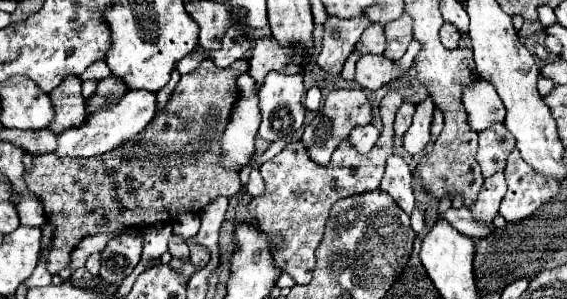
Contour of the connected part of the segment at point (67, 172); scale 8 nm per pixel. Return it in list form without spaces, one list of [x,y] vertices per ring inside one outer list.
[[[210,58],[204,60],[194,74],[180,78],[168,106],[156,112],[154,122],[150,122],[150,126],[146,126],[146,130],[138,134],[138,138],[126,142],[126,146],[120,146],[110,154],[94,158],[58,158],[58,154],[48,152],[34,156],[32,168],[24,172],[24,182],[28,192],[42,202],[46,220],[54,224],[54,240],[48,256],[50,274],[58,274],[60,270],[70,266],[70,252],[84,236],[100,232],[110,234],[122,228],[146,228],[154,222],[172,222],[180,212],[200,214],[218,196],[234,196],[240,190],[240,174],[230,174],[220,164],[220,138],[226,122],[230,120],[230,110],[238,100],[236,80],[246,70],[248,60],[238,60],[228,68],[214,66]]]

